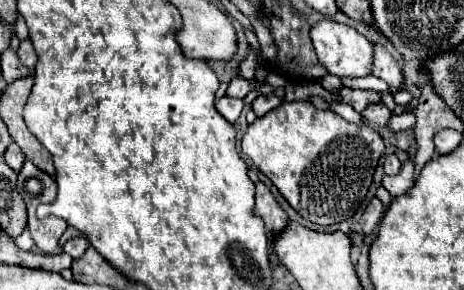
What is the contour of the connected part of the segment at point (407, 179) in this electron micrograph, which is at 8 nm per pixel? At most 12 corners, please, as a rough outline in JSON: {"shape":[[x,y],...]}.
{"shape":[[413,138],[407,149],[409,162],[401,172],[383,178],[383,186],[391,196],[405,194],[413,188],[413,160],[417,150]]}

